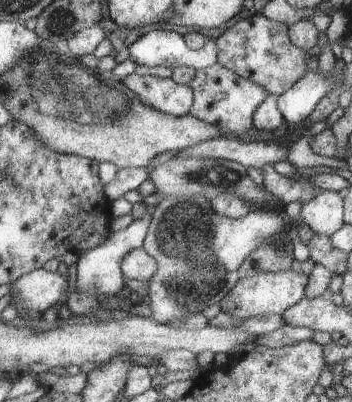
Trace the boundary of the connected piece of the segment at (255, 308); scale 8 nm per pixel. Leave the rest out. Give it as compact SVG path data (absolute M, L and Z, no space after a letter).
M258 272L243 277L240 283L219 303L222 311L235 318L247 320L270 314L282 315L289 307L296 305L307 295L308 277L302 272Z

